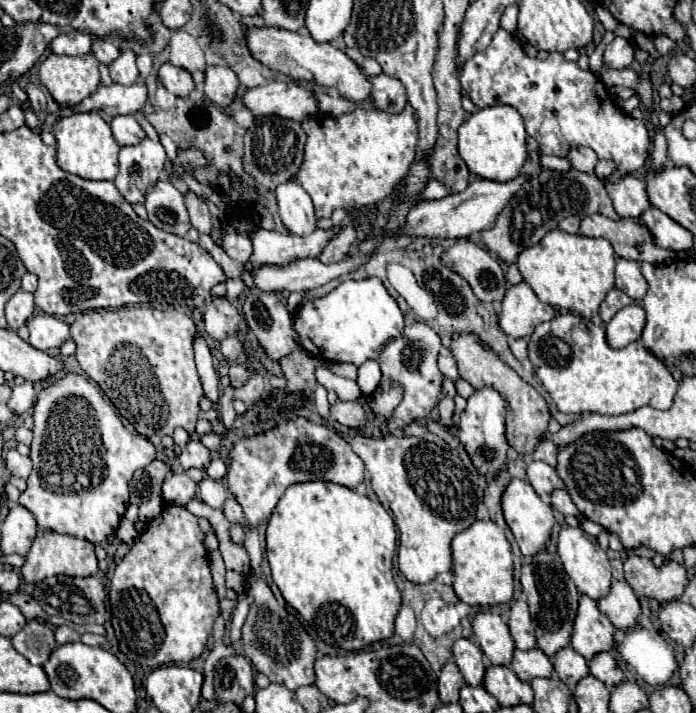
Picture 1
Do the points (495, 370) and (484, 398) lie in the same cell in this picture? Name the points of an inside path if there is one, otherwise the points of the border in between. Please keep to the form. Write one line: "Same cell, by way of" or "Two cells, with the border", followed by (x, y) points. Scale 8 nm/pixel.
Two cells, with the border (475, 390), (483, 389), (485, 386), (493, 387), (504, 398), (504, 401), (506, 401), (507, 413), (505, 416), (505, 436), (509, 448), (511, 450)

